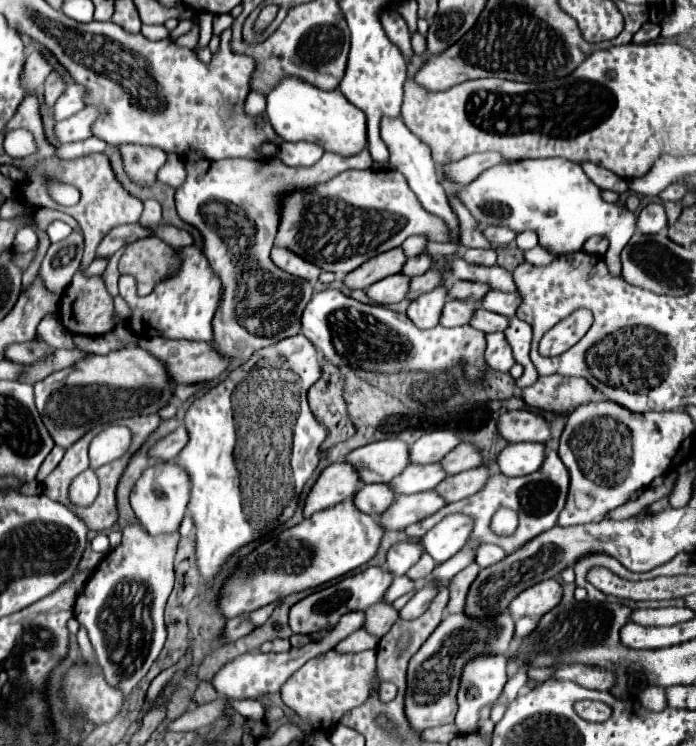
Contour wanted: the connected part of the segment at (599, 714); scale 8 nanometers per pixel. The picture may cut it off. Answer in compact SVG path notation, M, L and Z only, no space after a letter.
M576 702L574 710L580 718L588 720L588 722L606 722L612 716L612 708L604 702Z

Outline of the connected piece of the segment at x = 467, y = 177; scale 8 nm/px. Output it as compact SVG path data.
M484 152L484 154L472 154L460 162L454 164L446 164L444 166L444 174L446 180L458 186L466 186L470 184L474 178L478 178L484 170L496 166L496 164L504 164L510 162L508 158L500 156L498 152Z

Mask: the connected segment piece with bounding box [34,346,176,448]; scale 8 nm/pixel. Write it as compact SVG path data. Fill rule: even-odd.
M134 346L106 356L90 354L82 362L50 374L50 386L36 384L34 388L36 406L50 436L58 446L68 448L96 424L162 410L174 398L176 384L162 360L156 360L148 350Z

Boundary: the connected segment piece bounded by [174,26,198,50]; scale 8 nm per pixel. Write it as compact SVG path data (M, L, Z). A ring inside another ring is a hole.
M196 26L194 30L190 30L188 34L176 38L174 42L176 42L176 46L182 46L182 48L190 48L190 50L194 50L196 44L198 44L198 26Z

